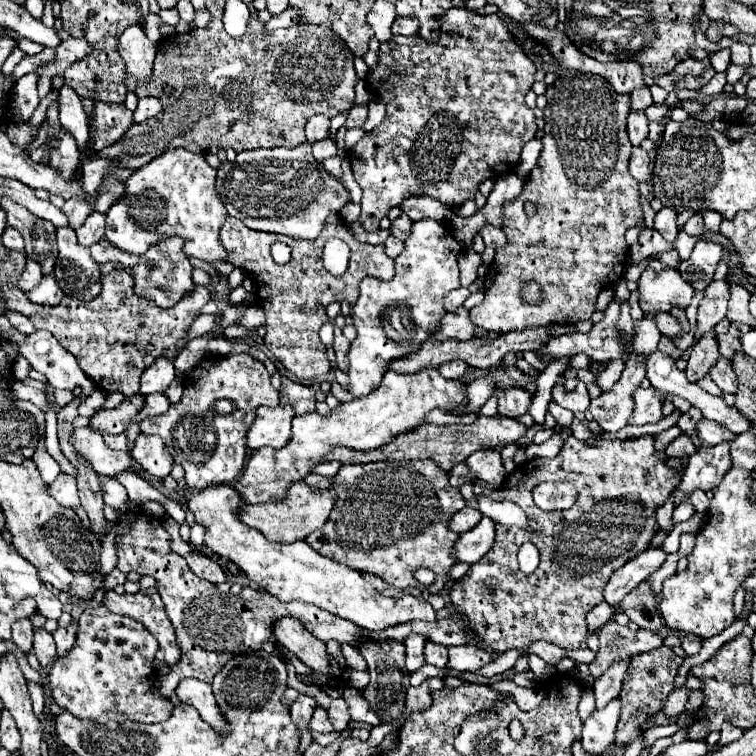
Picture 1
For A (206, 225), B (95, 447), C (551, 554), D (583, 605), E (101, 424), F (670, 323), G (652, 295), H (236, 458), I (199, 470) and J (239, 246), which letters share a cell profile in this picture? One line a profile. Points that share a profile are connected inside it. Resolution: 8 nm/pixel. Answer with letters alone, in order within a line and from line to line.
A
B
C D
E
F
G
H I
J

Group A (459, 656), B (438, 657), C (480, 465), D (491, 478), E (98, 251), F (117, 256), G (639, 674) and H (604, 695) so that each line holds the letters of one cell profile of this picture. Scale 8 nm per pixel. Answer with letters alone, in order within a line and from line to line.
A
B
C D
E F
G
H

